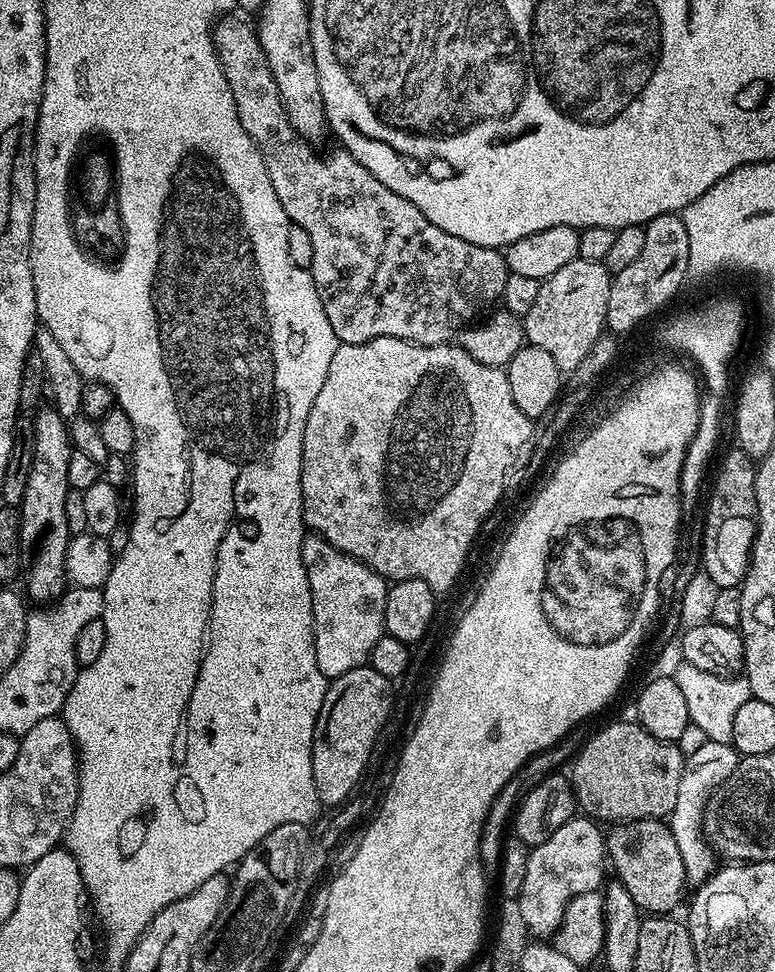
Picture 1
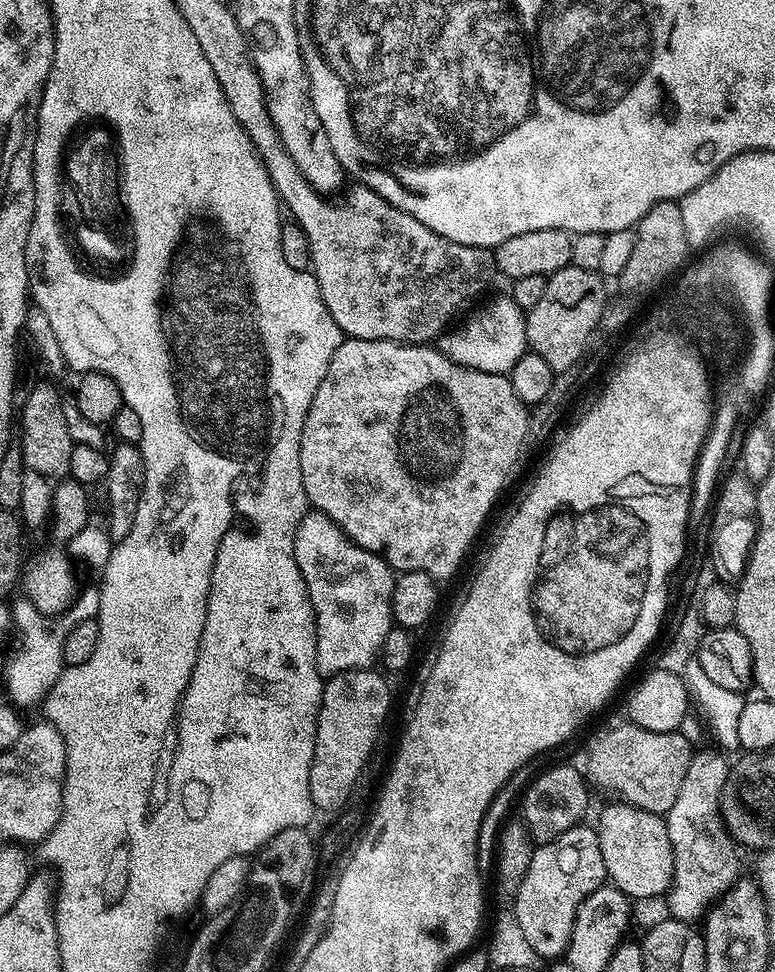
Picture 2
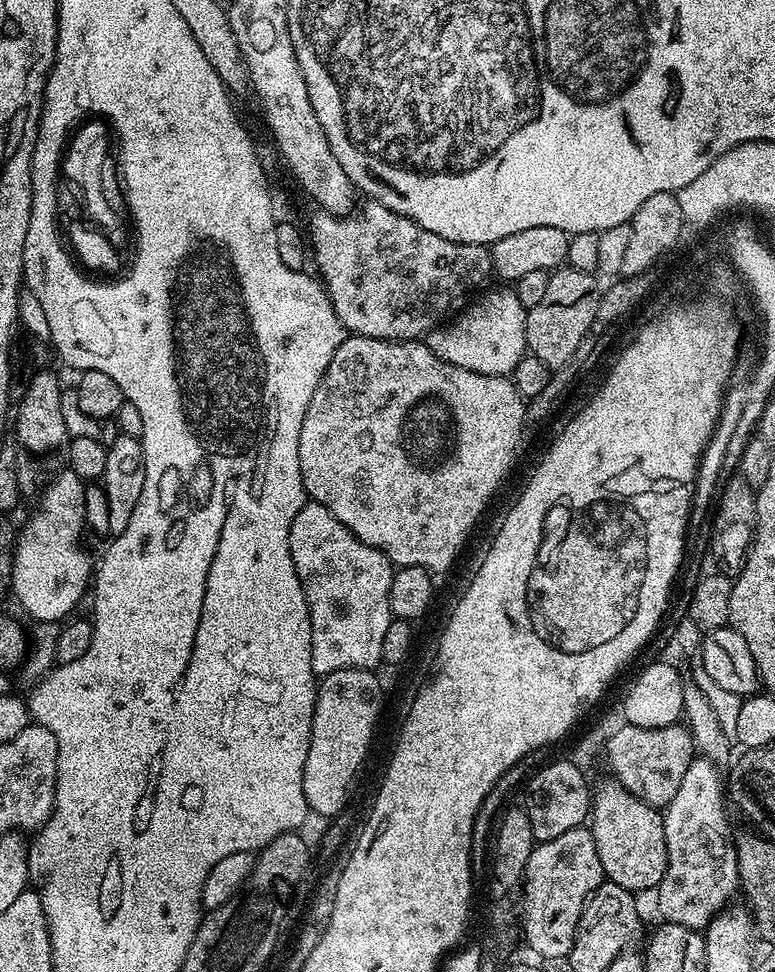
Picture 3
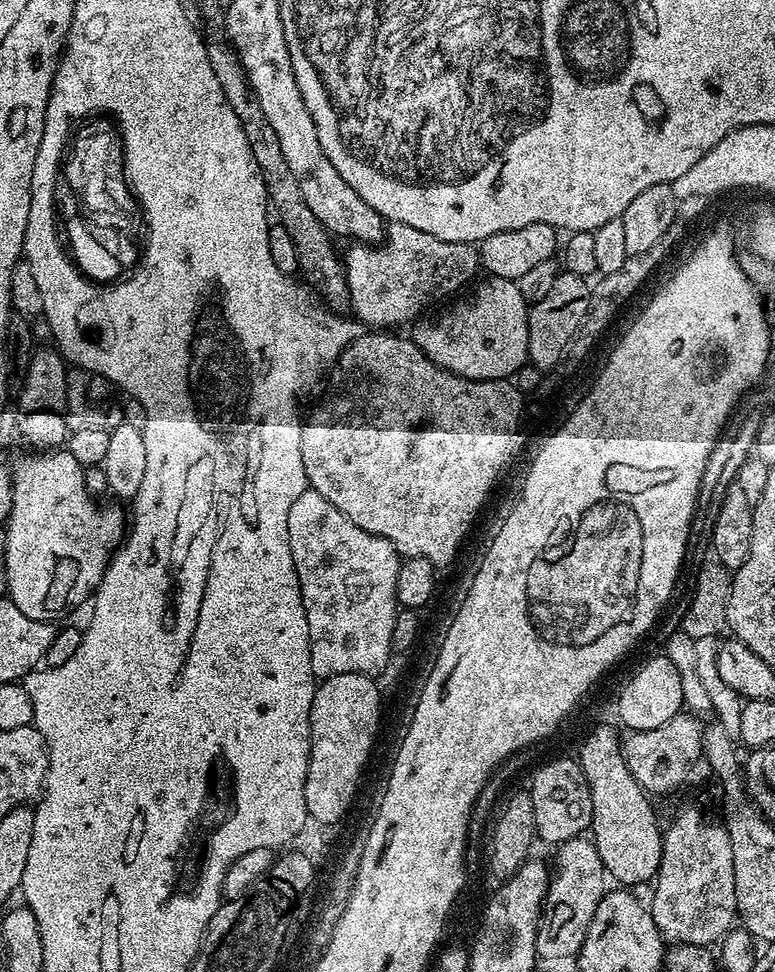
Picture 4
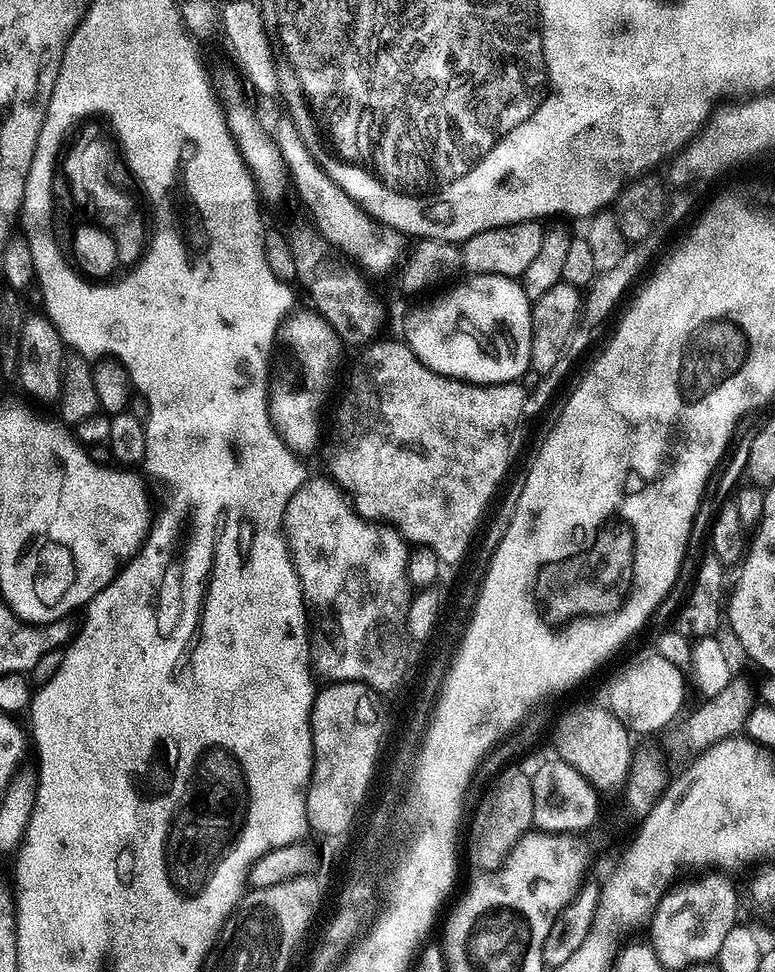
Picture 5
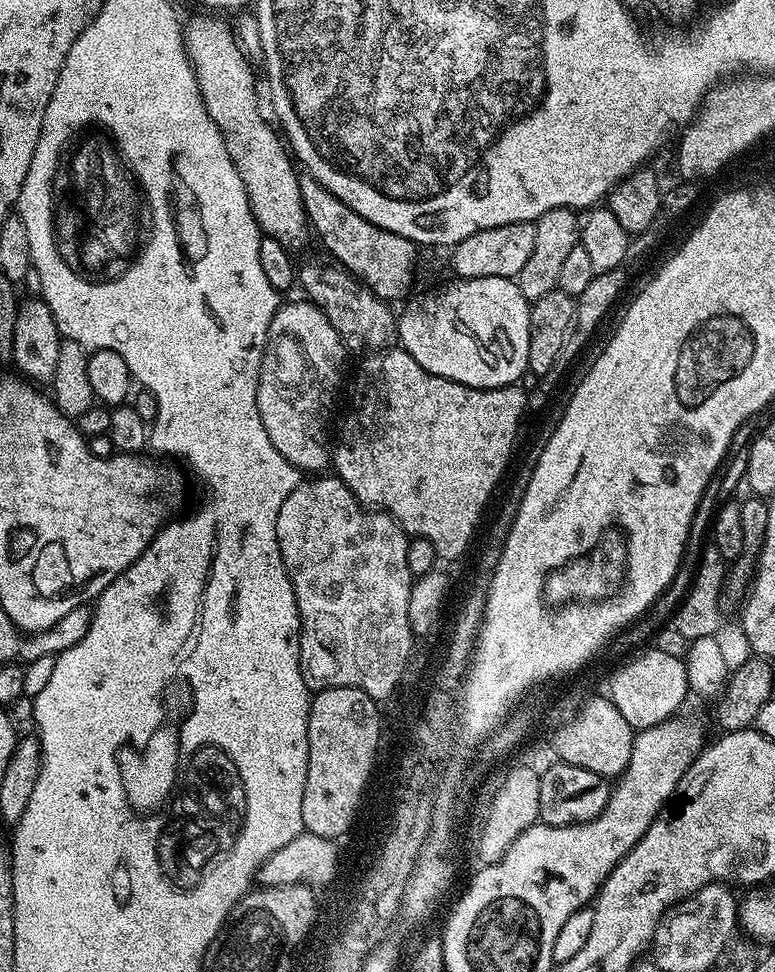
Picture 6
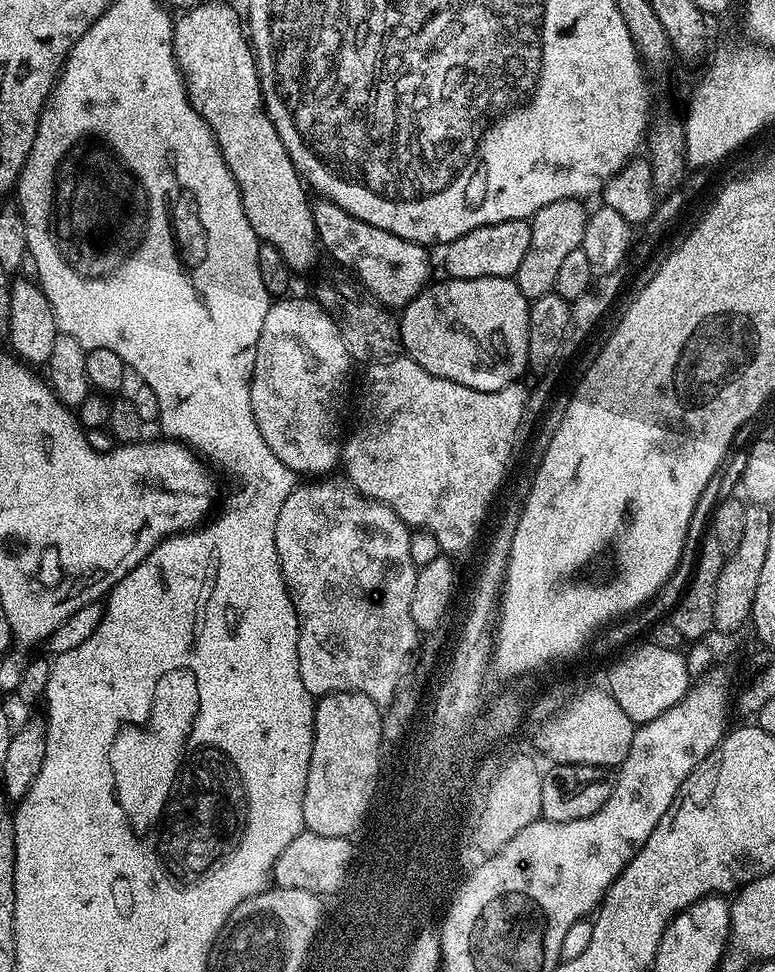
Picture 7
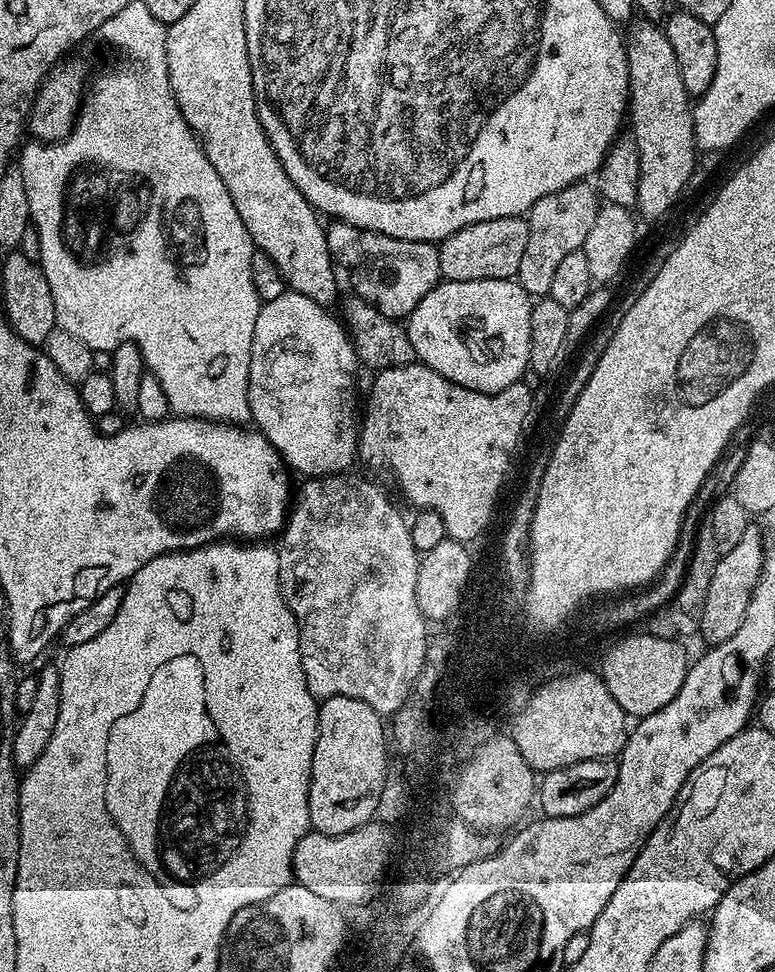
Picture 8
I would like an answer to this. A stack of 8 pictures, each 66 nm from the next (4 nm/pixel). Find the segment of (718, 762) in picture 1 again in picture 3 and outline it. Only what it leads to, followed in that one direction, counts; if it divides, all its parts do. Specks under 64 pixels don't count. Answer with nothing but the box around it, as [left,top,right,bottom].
[654,758,740,929]

